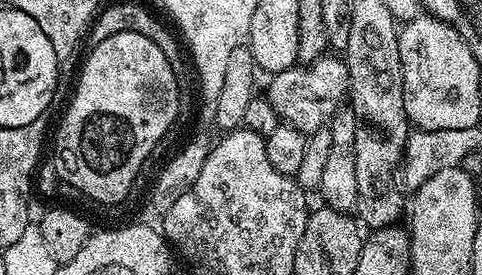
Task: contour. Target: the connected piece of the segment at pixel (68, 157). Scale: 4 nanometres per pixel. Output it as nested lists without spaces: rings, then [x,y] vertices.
[[[121,31],[117,35],[109,35],[109,39],[105,39],[101,43],[91,45],[89,51],[91,54],[88,55],[87,62],[84,63],[83,70],[79,73],[79,86],[76,87],[75,94],[72,95],[71,102],[67,105],[67,114],[64,115],[63,122],[60,123],[59,130],[55,133],[53,160],[57,175],[64,186],[72,185],[77,192],[84,193],[91,201],[100,201],[103,205],[119,205],[130,195],[131,188],[135,185],[135,176],[142,171],[147,156],[158,147],[159,140],[170,131],[175,116],[180,116],[181,94],[177,79],[173,75],[173,67],[169,63],[169,59],[165,59],[165,51],[161,51],[161,47],[157,47],[157,43],[153,43],[153,39],[149,39],[145,35],[137,35],[133,31]]]

